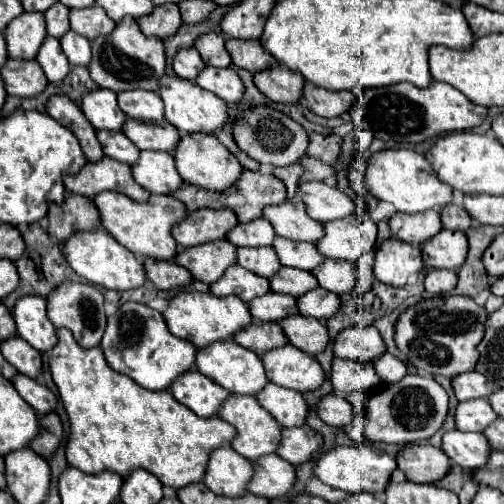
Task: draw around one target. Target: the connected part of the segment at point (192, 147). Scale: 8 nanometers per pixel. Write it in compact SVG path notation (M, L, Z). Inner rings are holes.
M182 135L172 155L176 161L176 169L184 181L212 191L224 191L232 187L242 171L238 159L214 135Z

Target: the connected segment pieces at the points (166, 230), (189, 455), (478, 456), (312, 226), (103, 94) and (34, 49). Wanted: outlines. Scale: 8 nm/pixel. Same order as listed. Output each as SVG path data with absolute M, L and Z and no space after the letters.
M102 191L100 195L94 197L94 203L98 207L102 227L136 257L144 255L152 259L164 259L164 261L170 261L176 257L178 245L170 229L172 229L172 223L176 225L186 215L186 207L178 199L170 195L150 195L146 203L136 203L116 191Z
M56 329L58 343L48 351L50 375L58 387L60 401L70 419L70 435L66 443L66 459L72 467L84 473L114 471L126 477L132 469L142 467L156 475L162 485L180 489L188 483L198 483L204 479L208 455L216 447L228 447L236 429L218 417L198 417L188 407L180 405L168 391L148 391L134 383L130 377L116 373L108 367L100 347L84 349L76 343L68 329Z
M454 429L442 435L442 451L462 469L476 469L486 463L490 445L482 433L464 433Z
M284 201L280 205L268 205L264 207L262 217L272 223L276 235L292 241L316 243L324 235L322 223L316 223L312 217L308 217L302 203Z
M108 89L88 91L84 99L80 99L80 109L94 129L120 131L126 121L126 115L118 107L116 93Z
M42 13L18 15L4 29L8 57L12 59L36 59L40 43L46 37L46 23Z

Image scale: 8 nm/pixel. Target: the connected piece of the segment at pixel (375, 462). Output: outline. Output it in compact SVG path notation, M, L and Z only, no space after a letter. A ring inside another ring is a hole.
M350 445L350 447L334 447L326 453L320 453L312 471L314 477L320 479L322 483L346 493L358 493L358 491L382 493L394 469L396 469L396 459L386 451L374 445Z

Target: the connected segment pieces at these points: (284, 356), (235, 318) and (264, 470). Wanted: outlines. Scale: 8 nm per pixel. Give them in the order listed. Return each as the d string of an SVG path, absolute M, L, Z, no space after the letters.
M282 345L266 351L264 355L260 355L260 359L268 373L268 381L280 387L306 393L318 389L324 381L324 371L320 363L292 345Z
M182 291L174 295L168 301L168 309L162 315L172 335L188 339L196 347L206 347L208 343L230 339L234 337L236 331L244 329L252 321L248 305L242 299L236 299L236 295L216 297L212 293L198 293L198 291Z
M276 453L262 455L254 463L254 475L248 481L248 491L266 499L286 495L296 479L294 465L280 459Z

